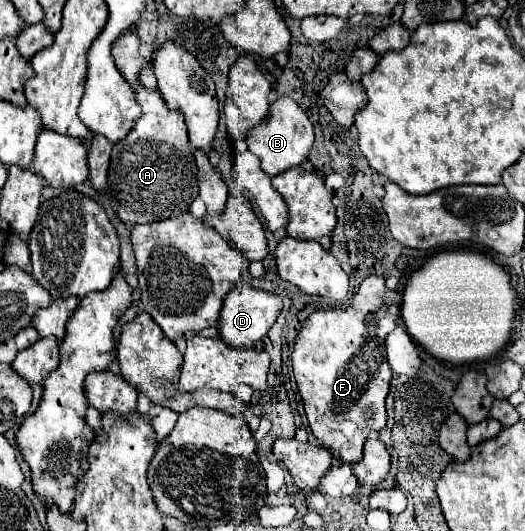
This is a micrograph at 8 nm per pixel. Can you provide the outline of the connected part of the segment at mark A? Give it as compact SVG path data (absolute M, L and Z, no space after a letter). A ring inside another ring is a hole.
M137 85L135 95L143 113L129 135L115 143L107 181L107 191L117 217L131 227L179 217L179 213L189 211L189 205L199 195L197 165L193 151L189 149L181 113L177 113L177 109L169 109L159 91L147 91L143 85Z

